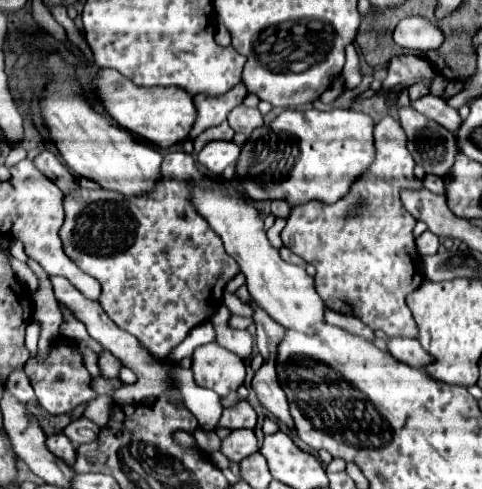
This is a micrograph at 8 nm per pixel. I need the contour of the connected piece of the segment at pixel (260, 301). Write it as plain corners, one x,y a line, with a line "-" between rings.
232,187
230,191
232,193
220,189
194,189
192,203
196,205
198,213
206,217
210,227
220,235
226,253
240,265
242,273
246,275
248,291
256,305
264,309
282,327
300,331
304,335
314,335
314,327
318,323
324,323
326,313
326,305
316,291
314,277
310,277
302,267
284,263
280,259
278,249
268,243
264,223
252,201
242,199

